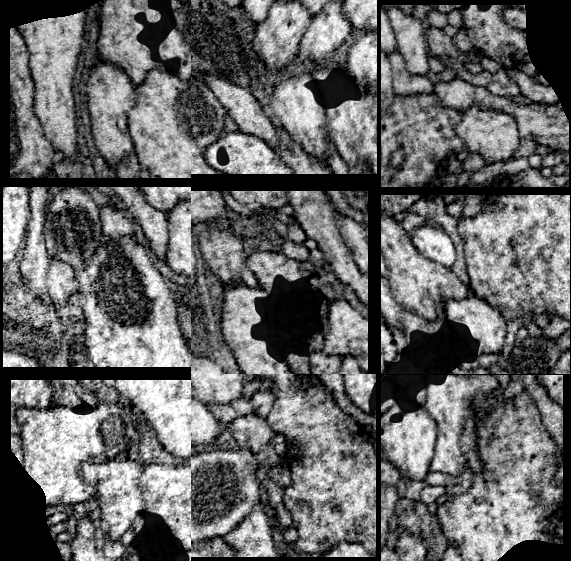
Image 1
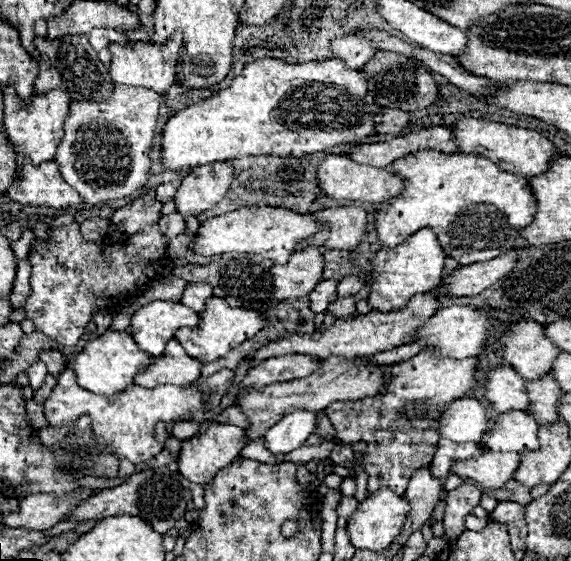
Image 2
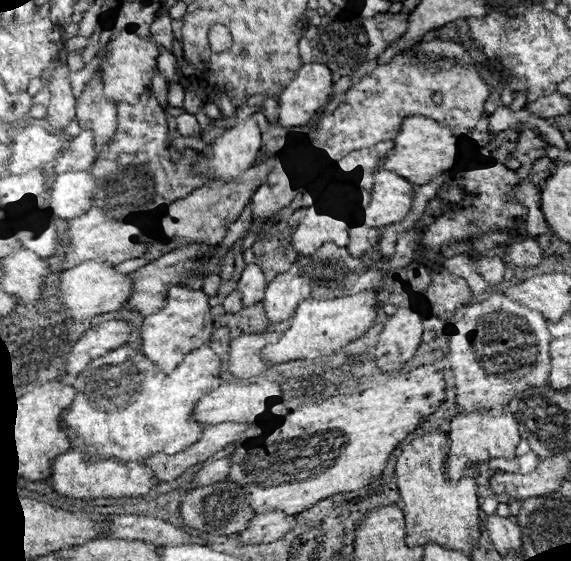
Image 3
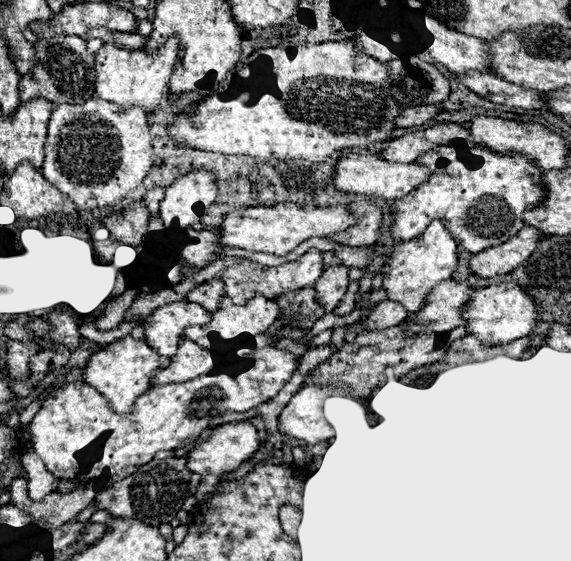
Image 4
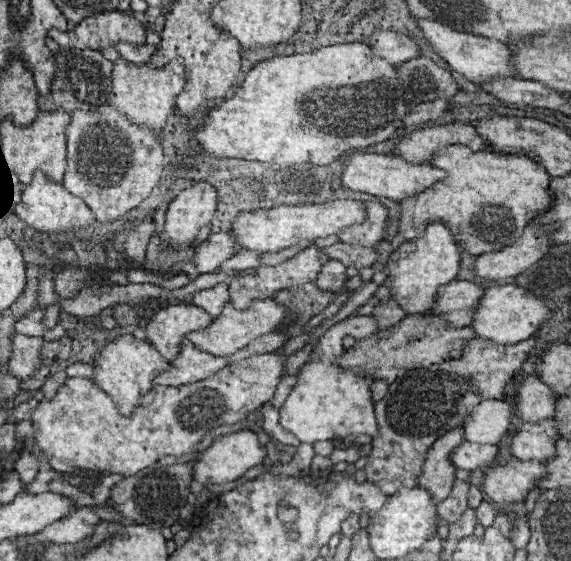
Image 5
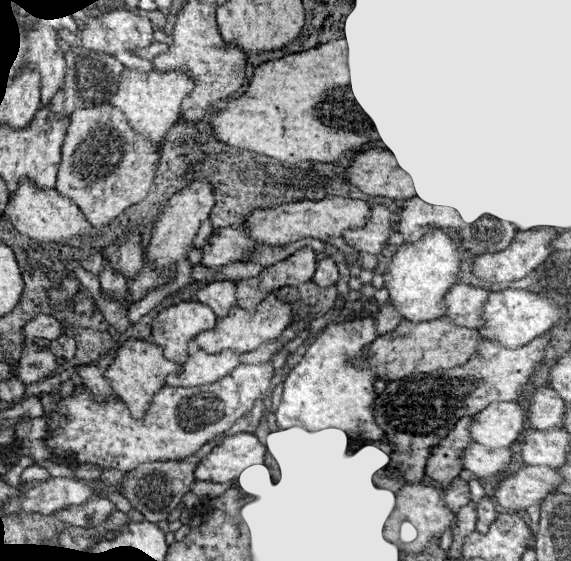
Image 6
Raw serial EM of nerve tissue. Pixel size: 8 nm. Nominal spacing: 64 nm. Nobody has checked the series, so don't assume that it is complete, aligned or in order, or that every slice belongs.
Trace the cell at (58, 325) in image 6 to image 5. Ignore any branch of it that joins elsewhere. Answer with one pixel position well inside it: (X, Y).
(32, 325)

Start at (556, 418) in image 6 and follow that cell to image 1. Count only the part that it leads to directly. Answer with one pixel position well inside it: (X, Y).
(327, 29)

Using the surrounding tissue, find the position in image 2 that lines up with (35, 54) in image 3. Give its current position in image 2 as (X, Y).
(470, 554)

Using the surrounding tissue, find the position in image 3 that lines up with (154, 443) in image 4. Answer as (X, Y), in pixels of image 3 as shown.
(362, 88)

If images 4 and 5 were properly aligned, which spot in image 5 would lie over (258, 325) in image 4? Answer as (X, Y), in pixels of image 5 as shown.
(254, 329)

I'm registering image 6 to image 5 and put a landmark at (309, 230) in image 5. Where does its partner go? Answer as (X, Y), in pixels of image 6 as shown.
(307, 228)

